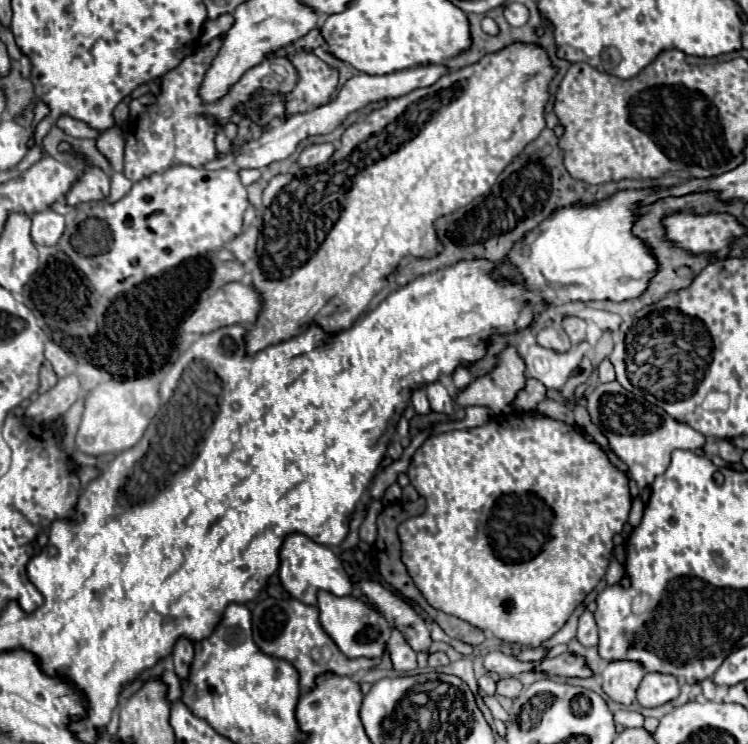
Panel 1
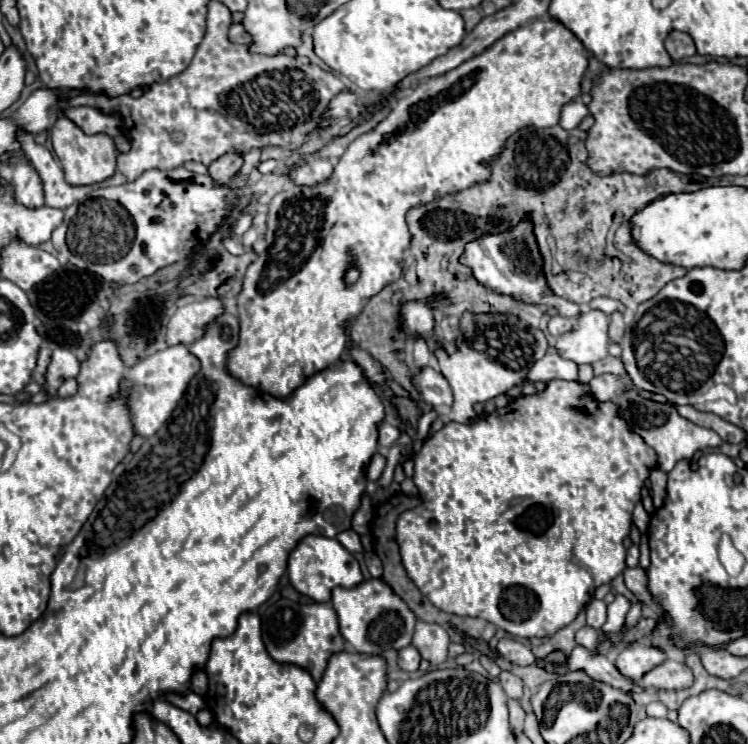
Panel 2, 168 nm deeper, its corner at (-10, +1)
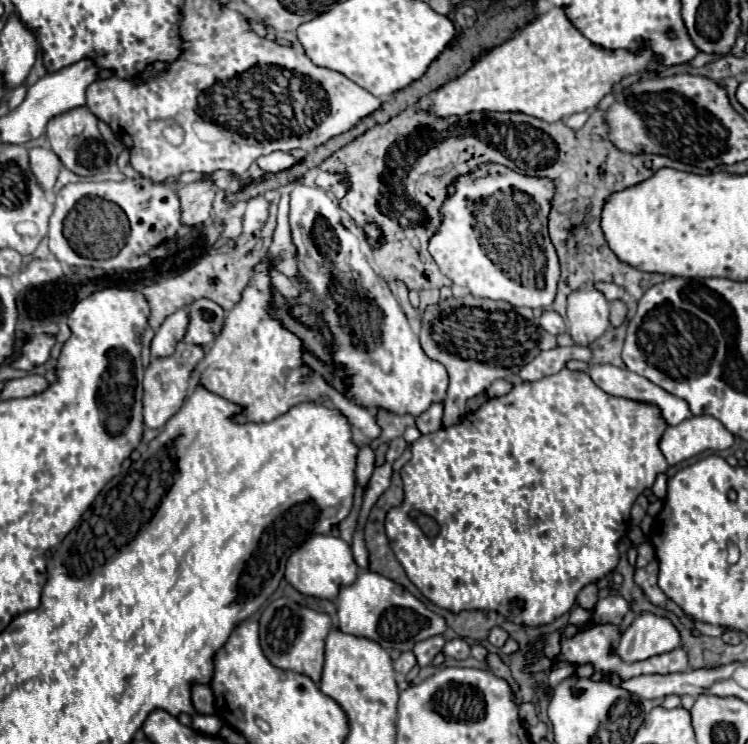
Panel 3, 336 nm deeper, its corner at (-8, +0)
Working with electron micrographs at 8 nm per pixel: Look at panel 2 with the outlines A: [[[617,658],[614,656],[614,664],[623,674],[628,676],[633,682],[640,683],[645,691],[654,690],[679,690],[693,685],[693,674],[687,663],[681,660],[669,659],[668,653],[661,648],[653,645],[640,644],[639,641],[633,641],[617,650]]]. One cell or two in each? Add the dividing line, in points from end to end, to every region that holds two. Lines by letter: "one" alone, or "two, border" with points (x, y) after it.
A: two, border (668, 658), (665, 658), (649, 669), (642, 676), (641, 683)

